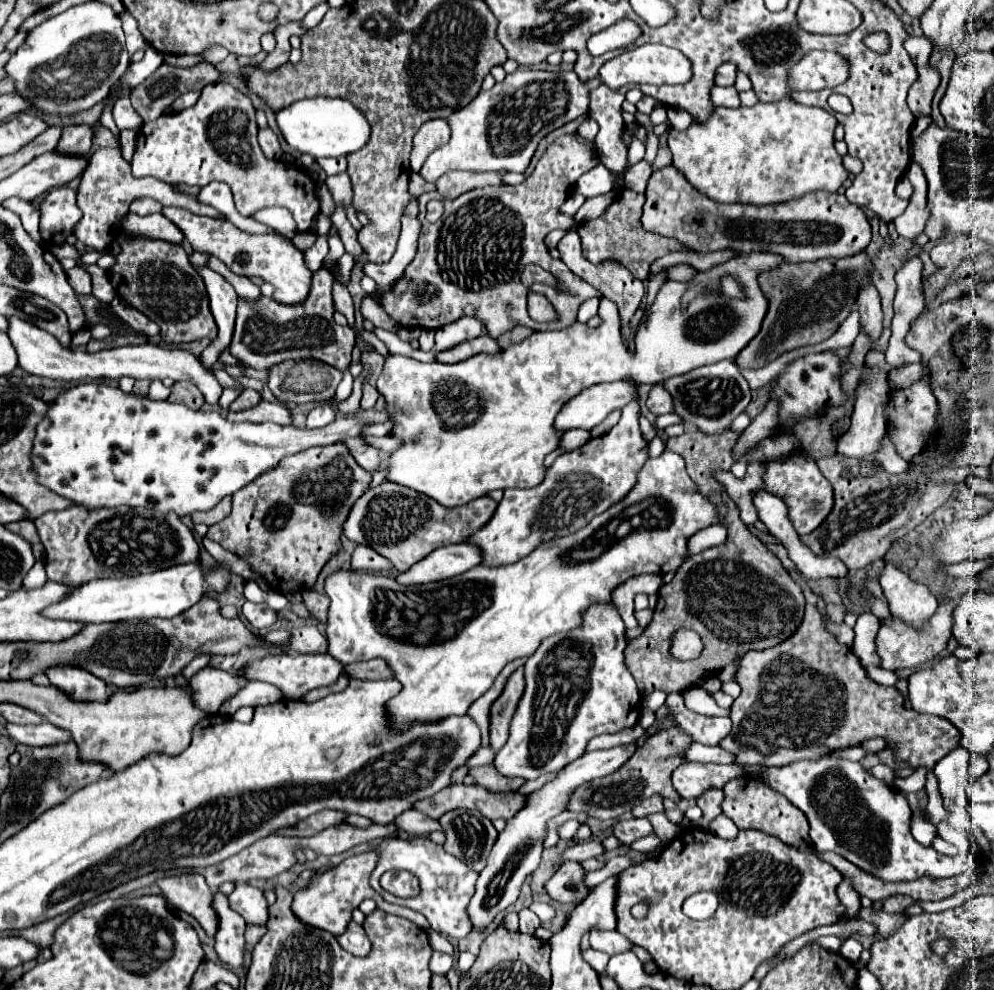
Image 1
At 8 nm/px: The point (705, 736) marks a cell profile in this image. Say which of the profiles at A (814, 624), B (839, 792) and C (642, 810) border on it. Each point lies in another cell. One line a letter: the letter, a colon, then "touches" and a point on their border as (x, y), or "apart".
A: touches (729, 732)
B: apart
C: touches (684, 733)

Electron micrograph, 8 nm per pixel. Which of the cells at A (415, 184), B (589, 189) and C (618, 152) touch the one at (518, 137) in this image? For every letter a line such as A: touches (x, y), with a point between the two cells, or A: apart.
A: touches (424, 179)
B: apart
C: touches (589, 101)

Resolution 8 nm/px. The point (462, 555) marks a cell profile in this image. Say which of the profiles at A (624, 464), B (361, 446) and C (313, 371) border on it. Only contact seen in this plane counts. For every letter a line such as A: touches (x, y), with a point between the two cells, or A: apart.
A: touches (478, 548)
B: apart
C: apart

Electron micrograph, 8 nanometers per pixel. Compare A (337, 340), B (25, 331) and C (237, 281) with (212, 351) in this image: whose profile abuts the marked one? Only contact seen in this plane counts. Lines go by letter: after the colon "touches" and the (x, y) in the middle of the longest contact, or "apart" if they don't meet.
A: touches (234, 321)
B: touches (202, 365)
C: touches (224, 278)

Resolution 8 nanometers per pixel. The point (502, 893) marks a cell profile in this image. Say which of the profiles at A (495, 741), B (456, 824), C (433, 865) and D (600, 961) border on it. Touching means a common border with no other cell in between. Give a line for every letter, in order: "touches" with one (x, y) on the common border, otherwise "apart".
A: apart
B: touches (489, 852)
C: touches (470, 901)
D: apart

